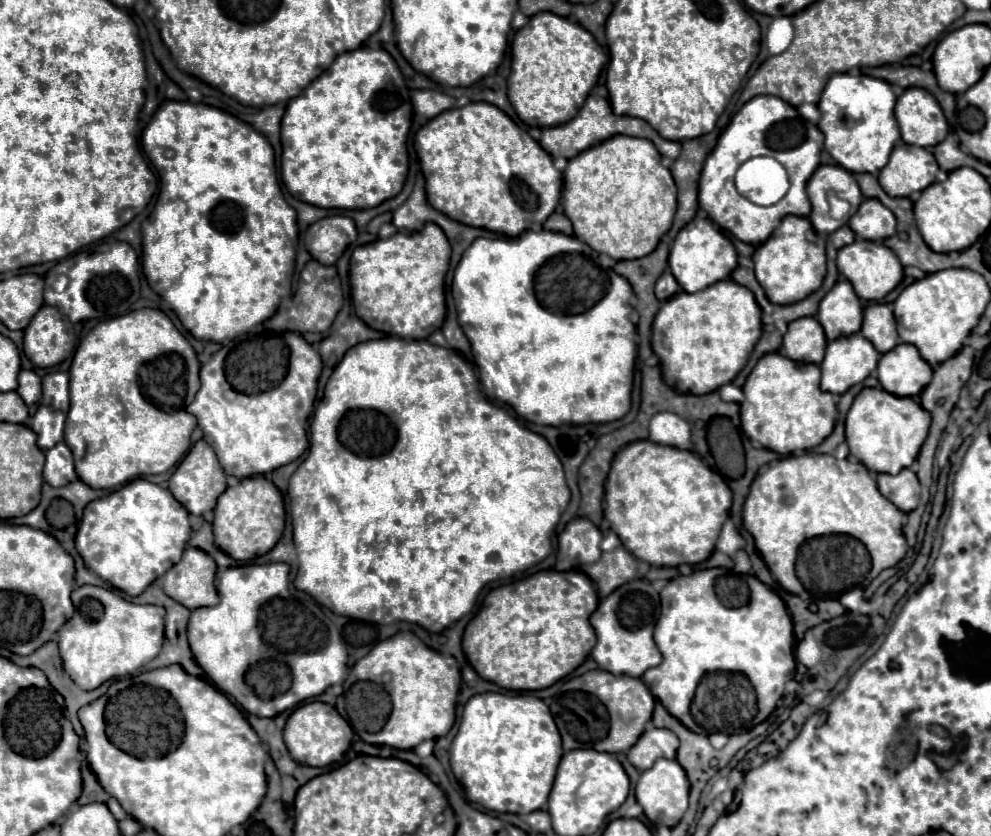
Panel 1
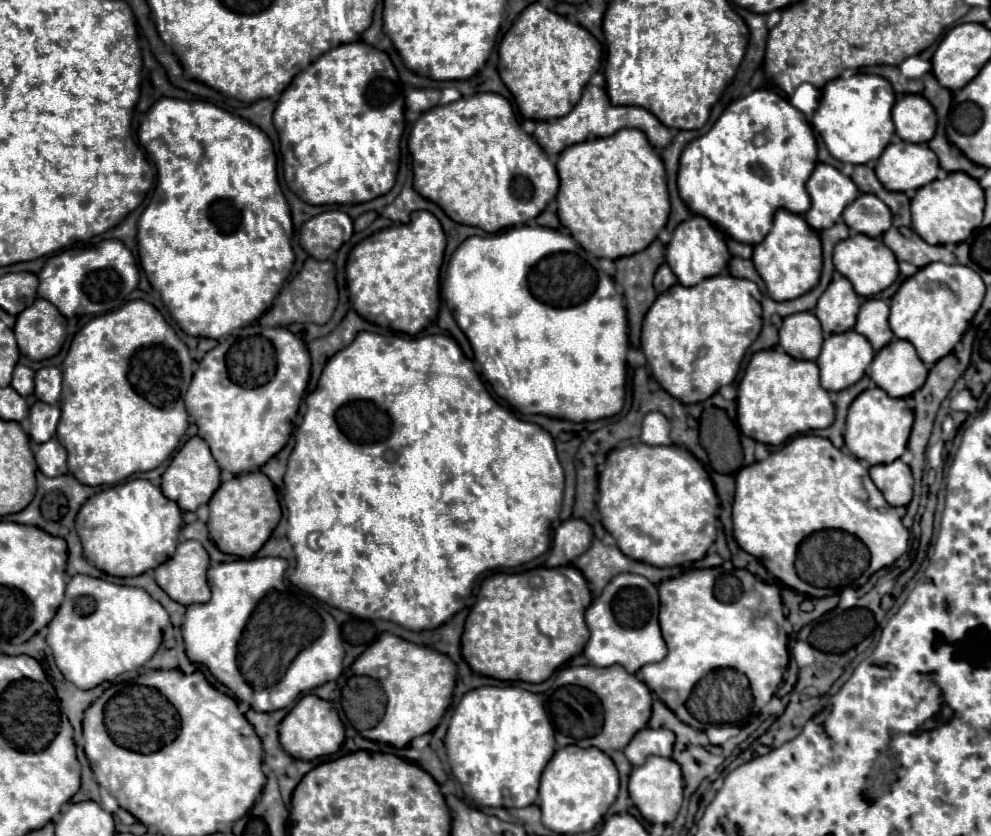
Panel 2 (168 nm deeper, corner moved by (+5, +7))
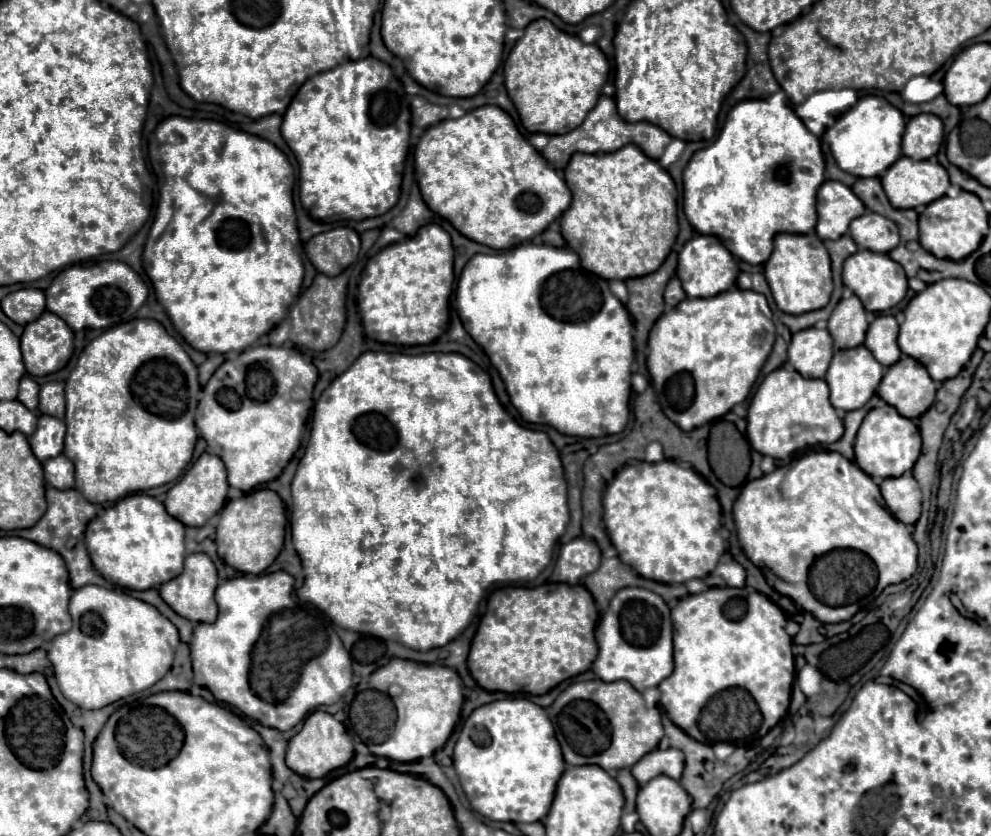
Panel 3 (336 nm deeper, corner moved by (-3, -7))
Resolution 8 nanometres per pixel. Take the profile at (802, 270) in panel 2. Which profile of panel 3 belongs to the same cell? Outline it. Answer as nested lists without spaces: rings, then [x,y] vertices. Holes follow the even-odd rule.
[[[777,235],[773,255],[765,263],[765,277],[777,307],[791,315],[801,315],[825,307],[833,291],[829,253],[823,241],[813,235]]]

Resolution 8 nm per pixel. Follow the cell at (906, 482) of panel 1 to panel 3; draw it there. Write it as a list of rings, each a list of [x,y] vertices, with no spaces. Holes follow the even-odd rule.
[[[911,471],[901,477],[885,479],[881,483],[881,495],[885,489],[885,505],[901,523],[915,523],[921,515],[921,489]]]

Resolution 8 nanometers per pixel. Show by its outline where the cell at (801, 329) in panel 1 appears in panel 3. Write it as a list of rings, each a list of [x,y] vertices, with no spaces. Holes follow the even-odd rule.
[[[809,327],[793,335],[789,345],[789,363],[803,377],[823,379],[833,357],[833,339],[827,329]]]

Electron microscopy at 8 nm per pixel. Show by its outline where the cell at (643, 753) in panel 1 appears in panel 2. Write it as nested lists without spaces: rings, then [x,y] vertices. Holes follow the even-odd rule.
[[[645,727],[629,741],[629,745],[623,749],[623,753],[629,759],[629,763],[633,767],[637,767],[637,765],[645,763],[647,755],[671,757],[673,741],[675,741],[675,733],[673,731],[663,729],[663,727],[661,729]]]

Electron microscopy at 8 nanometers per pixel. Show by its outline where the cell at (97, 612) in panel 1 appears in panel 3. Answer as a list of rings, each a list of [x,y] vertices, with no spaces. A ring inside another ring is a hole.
[[[85,585],[75,589],[69,601],[69,613],[73,627],[67,633],[57,635],[51,641],[47,659],[55,669],[55,679],[61,693],[81,709],[101,709],[123,697],[153,687],[169,669],[175,655],[175,643],[179,643],[177,629],[149,603],[133,599],[127,593],[105,589],[99,585]]]

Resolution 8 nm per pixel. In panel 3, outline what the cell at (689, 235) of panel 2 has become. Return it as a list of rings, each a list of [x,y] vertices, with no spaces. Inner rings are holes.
[[[695,235],[685,243],[679,253],[677,277],[687,293],[687,297],[713,297],[717,293],[729,291],[735,287],[739,275],[739,267],[733,255],[721,245],[721,241],[713,235]]]

